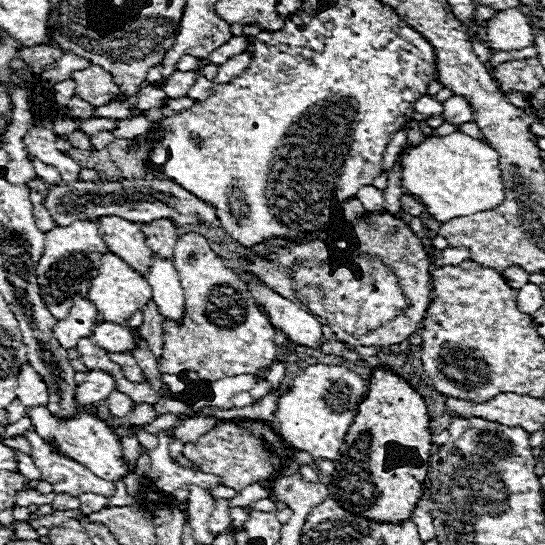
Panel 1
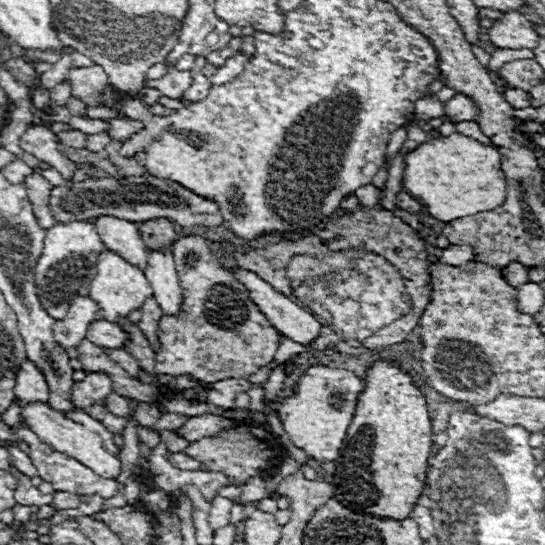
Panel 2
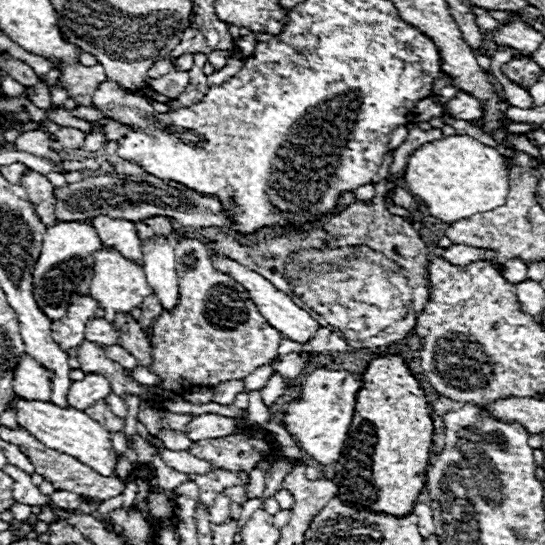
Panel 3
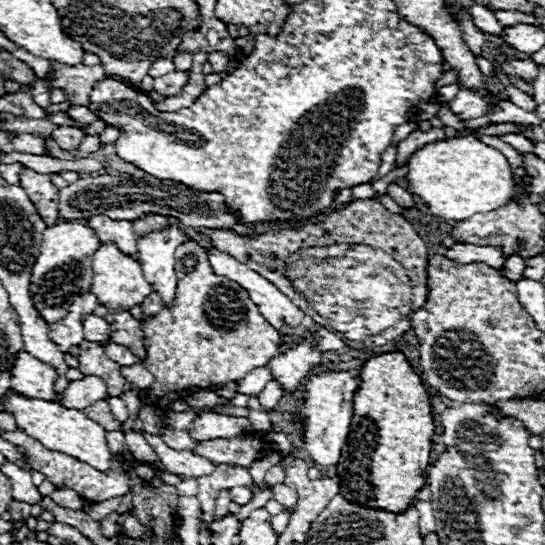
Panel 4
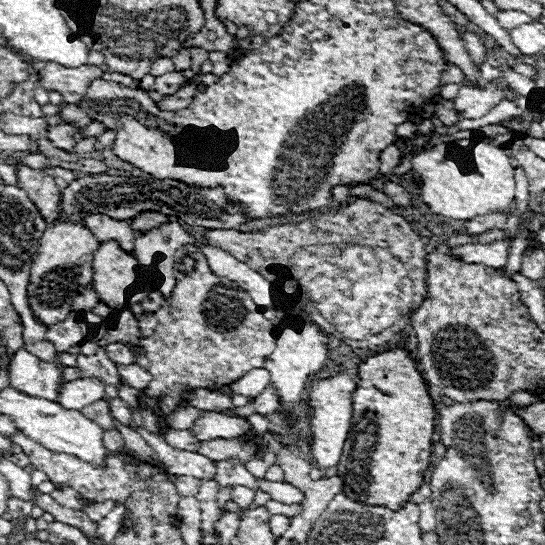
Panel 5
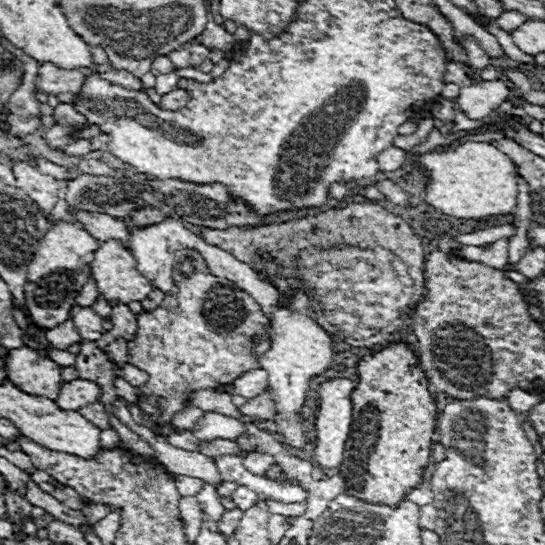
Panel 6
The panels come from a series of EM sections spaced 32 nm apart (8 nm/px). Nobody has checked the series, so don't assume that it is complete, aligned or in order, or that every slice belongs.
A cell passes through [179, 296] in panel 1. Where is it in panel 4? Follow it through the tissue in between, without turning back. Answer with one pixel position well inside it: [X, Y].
[156, 250]

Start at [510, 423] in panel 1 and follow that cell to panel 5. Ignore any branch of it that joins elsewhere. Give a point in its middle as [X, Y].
[543, 417]

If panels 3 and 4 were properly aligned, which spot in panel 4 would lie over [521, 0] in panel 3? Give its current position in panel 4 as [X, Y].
[521, 0]

